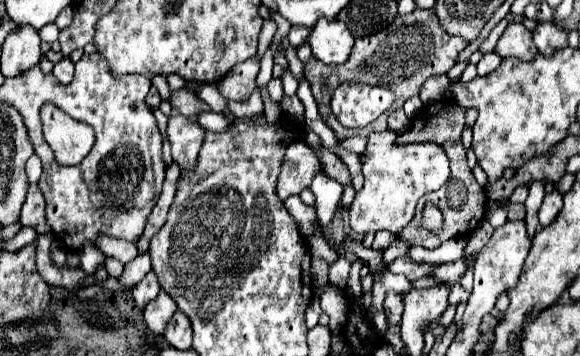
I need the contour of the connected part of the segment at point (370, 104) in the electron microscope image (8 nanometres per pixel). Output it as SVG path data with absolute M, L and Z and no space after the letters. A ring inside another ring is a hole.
M345 82L335 89L331 98L331 110L342 125L363 128L385 110L389 110L393 100L395 96L387 88Z

